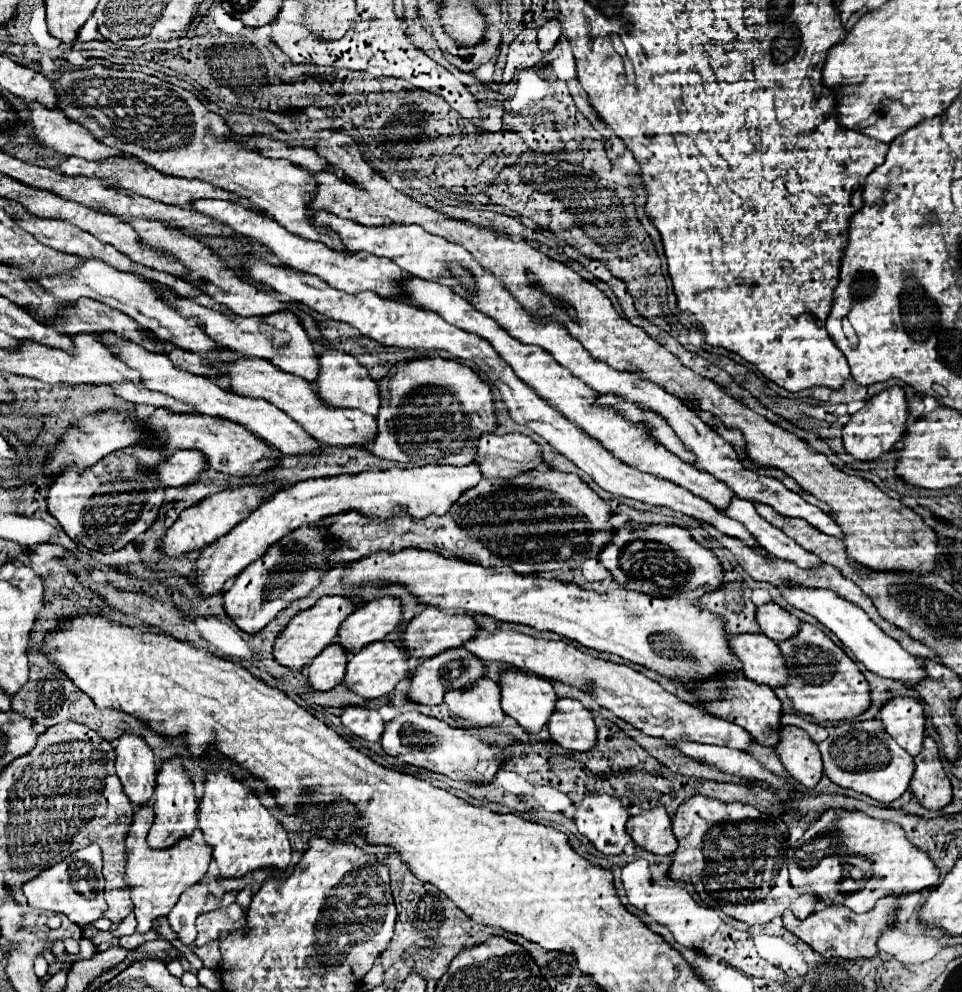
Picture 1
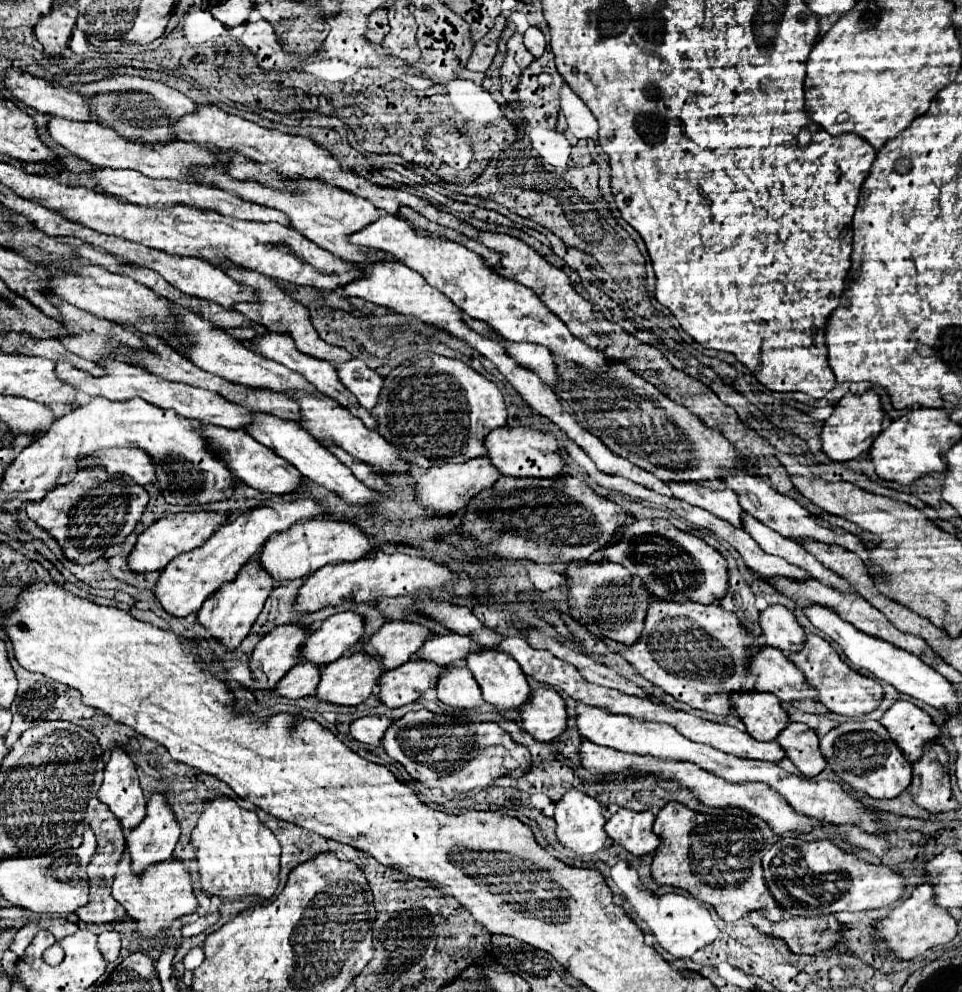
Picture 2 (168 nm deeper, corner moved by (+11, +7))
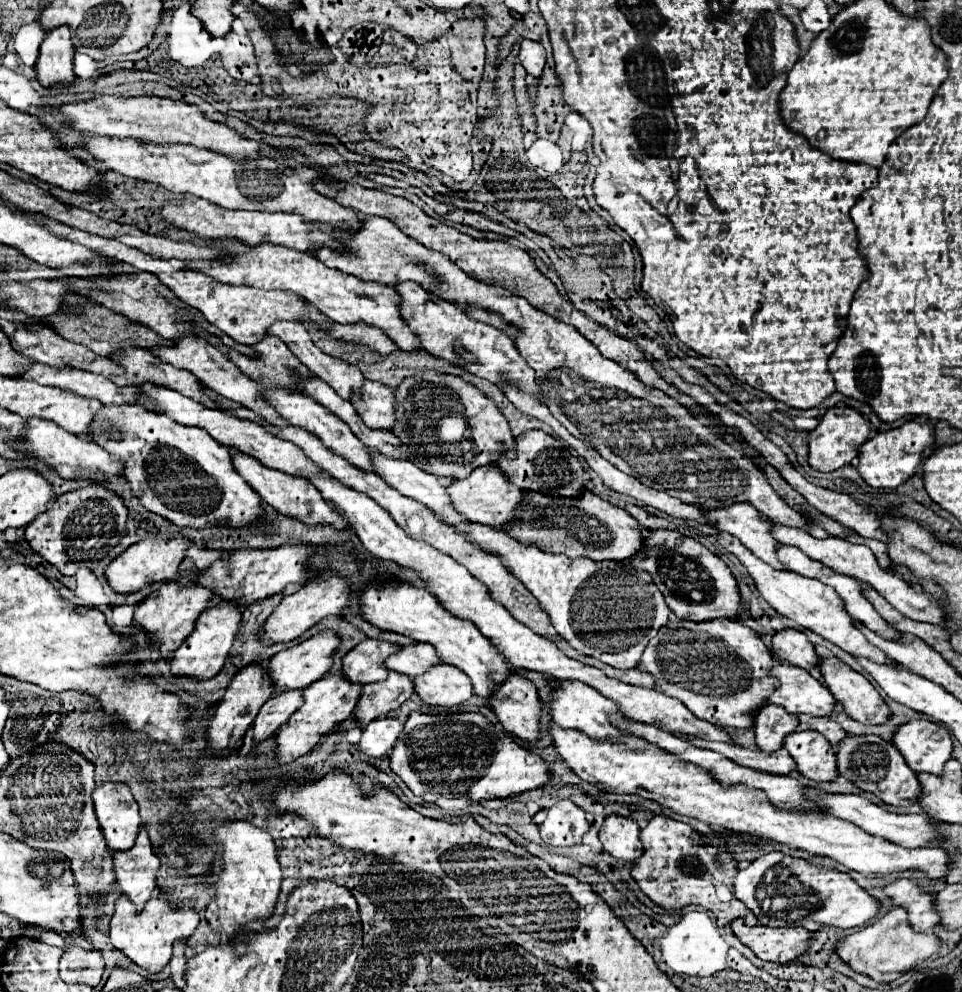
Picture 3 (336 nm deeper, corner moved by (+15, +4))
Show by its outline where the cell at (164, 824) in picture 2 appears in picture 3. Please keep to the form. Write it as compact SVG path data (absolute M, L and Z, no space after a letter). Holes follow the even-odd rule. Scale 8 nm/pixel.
M145 826L139 830L135 846L123 852L115 852L113 860L121 892L127 894L133 904L137 904L137 910L141 910L141 906L153 896L155 874L161 866Z

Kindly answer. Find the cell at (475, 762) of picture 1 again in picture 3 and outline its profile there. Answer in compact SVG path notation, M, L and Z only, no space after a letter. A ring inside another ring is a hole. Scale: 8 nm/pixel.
M411 712L405 728L391 750L391 770L409 786L409 790L425 802L437 804L443 810L463 810L471 802L487 798L509 798L519 792L547 784L549 768L541 756L527 752L513 738L499 730L495 722L477 712L459 712L449 716L435 716L423 712Z

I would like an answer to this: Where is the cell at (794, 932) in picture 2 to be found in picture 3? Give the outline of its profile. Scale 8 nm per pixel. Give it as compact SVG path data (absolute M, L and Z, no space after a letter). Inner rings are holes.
M743 918L731 922L735 936L749 946L761 960L789 964L803 954L811 944L811 932L805 928L771 928L747 926Z

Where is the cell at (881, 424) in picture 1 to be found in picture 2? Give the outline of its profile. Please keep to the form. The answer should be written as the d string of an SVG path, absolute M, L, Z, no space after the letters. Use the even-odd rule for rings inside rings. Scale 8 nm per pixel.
M869 389L867 393L863 393L861 397L855 393L843 395L841 401L835 405L833 415L823 423L823 431L821 431L821 451L831 459L831 461L851 461L863 453L869 451L873 439L879 435L881 431L881 423L883 423L883 409L881 409L881 399L879 395L875 395L873 389Z

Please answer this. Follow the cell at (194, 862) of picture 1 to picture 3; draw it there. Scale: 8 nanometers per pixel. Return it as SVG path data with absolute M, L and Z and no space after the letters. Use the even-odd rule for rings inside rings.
M159 892L145 904L141 912L137 912L135 904L125 894L121 894L115 900L115 914L111 918L111 944L123 950L135 964L143 966L151 974L161 972L171 960L173 942L177 938L189 938L199 924L199 914L191 906L171 902L167 896L167 892Z

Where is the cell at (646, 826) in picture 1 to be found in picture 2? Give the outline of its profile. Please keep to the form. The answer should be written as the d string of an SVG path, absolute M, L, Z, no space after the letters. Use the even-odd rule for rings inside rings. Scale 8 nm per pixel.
M619 809L605 823L605 831L625 851L633 855L647 855L653 853L661 843L661 839L651 829L653 821L655 815L649 811L635 813L629 809Z

